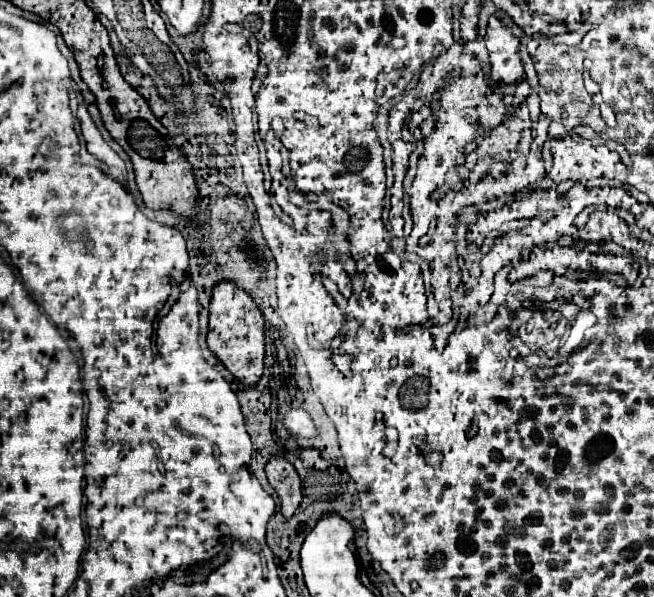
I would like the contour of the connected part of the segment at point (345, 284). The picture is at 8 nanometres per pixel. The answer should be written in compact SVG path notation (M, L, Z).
M322 270L321 275L323 275L324 277L328 277L332 281L334 281L337 284L338 290L339 292L341 292L341 294L351 295L351 293L347 292L353 292L352 286L350 285L348 278L344 277L343 273L335 274L334 271L333 273L324 273Z

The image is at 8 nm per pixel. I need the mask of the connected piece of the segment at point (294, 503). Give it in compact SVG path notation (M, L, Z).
M272 458L266 464L266 476L268 476L270 486L280 496L280 502L282 502L280 512L286 518L290 518L302 502L302 486L300 486L300 478L294 466L284 458Z

